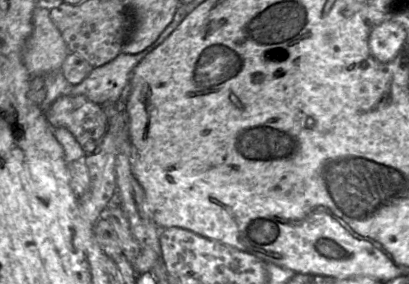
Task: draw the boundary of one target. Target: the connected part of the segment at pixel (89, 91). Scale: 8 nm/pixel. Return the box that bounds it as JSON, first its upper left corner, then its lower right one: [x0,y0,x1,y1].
[69,44,159,104]

